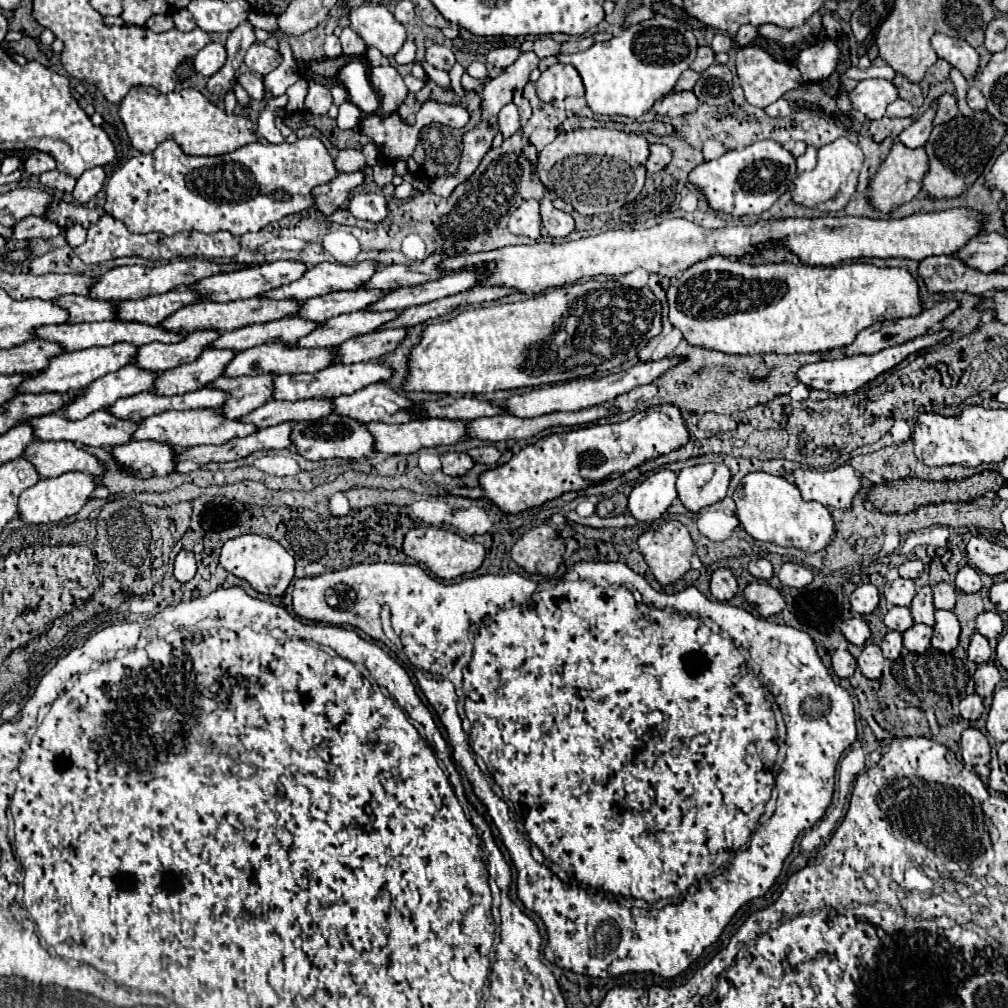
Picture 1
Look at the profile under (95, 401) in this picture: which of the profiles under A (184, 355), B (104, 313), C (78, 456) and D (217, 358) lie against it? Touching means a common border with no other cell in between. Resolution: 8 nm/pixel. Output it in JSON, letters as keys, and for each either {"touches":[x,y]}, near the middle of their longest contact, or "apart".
{"A":{"touches":[143,368]},"B":"apart","C":"apart","D":{"touches":[154,381]}}

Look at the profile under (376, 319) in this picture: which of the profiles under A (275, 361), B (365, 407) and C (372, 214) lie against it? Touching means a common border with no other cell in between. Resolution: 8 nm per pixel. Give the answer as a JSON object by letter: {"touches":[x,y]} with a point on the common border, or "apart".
{"A":{"touches":[313,347]},"B":"apart","C":"apart"}

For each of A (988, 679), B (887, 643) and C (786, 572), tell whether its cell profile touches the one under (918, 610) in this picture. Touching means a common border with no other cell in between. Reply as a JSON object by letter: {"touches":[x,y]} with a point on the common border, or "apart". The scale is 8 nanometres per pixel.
{"A":"apart","B":"apart","C":"apart"}

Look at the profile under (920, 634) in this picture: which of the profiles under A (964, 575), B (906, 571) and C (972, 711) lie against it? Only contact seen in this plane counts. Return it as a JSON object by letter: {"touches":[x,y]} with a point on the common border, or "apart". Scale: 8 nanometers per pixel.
{"A":"apart","B":"apart","C":"apart"}

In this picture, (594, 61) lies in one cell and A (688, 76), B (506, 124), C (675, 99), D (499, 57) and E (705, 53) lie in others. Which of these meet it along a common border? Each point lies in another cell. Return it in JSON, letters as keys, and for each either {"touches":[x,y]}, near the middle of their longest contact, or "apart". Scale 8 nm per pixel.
{"A":{"touches":[679,77]},"B":"apart","C":{"touches":[661,97]},"D":"apart","E":{"touches":[695,56]}}

